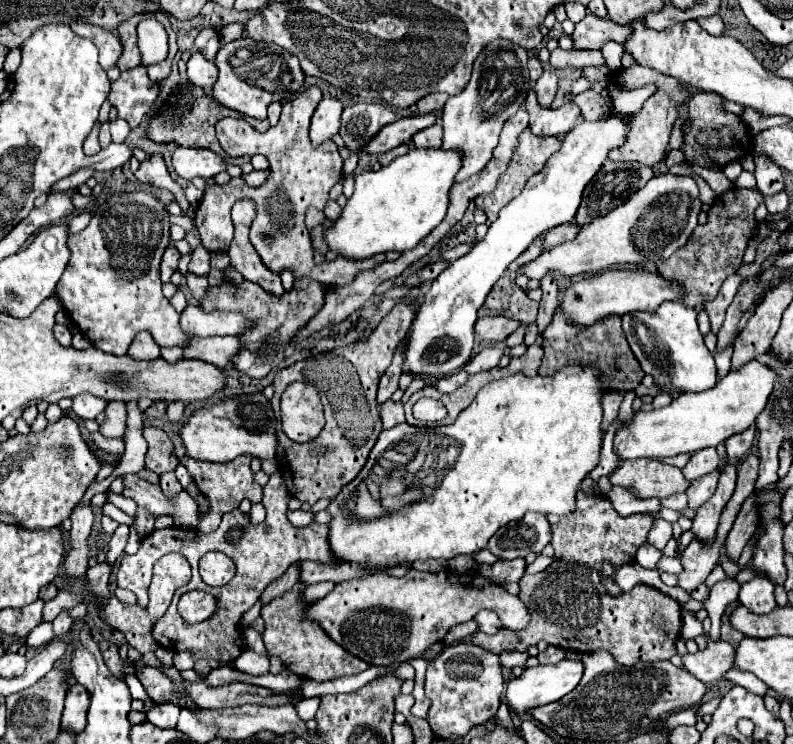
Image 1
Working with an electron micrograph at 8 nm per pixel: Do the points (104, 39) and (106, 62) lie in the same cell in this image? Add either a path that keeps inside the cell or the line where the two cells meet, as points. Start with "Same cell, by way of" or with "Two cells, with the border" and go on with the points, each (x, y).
Same cell, by way of (105, 50)

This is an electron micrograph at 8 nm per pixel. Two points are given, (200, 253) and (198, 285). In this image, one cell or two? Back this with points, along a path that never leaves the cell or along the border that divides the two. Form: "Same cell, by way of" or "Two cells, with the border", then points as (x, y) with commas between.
Two cells, with the border (188, 270), (189, 272), (191, 272), (191, 274), (195, 274), (195, 276), (207, 277)

